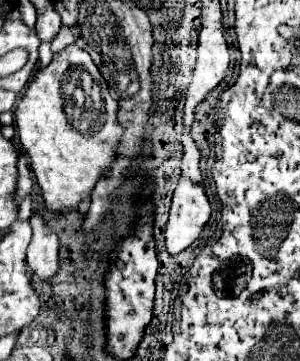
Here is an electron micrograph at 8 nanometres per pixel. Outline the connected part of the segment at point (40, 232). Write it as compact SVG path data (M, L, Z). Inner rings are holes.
M32 216L30 224L34 236L28 246L28 266L42 282L48 282L58 272L58 236L44 224L40 216Z

